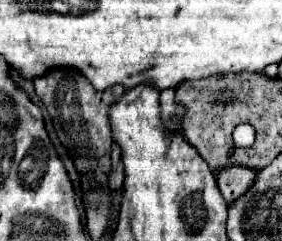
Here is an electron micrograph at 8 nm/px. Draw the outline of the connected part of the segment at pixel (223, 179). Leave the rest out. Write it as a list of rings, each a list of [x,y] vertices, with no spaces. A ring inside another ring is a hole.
[[[231,166],[221,172],[217,172],[217,186],[225,198],[227,204],[231,204],[235,198],[243,196],[249,186],[253,184],[255,170],[243,168],[243,166]]]

